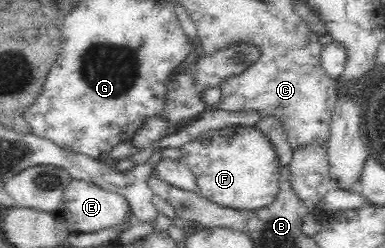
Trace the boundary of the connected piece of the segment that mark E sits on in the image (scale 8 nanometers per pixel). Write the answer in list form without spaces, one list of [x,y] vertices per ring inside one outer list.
[[[72,179],[65,188],[61,218],[70,232],[96,232],[102,228],[118,225],[126,216],[129,202],[117,192],[110,192],[91,180]]]

